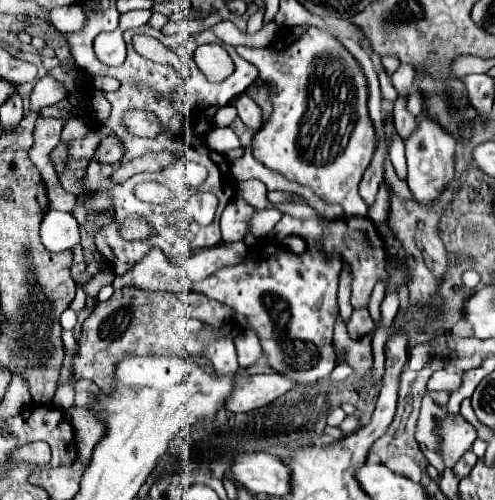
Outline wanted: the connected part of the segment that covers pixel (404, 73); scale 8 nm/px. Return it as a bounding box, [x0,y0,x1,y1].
[391,65,413,95]

